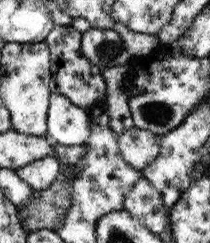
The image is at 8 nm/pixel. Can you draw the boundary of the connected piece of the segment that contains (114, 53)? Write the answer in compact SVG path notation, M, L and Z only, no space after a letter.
M95 27L81 32L81 50L94 66L100 68L125 66L133 56L125 48L117 30Z

